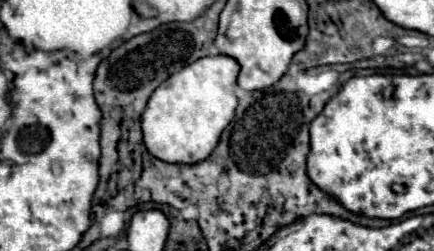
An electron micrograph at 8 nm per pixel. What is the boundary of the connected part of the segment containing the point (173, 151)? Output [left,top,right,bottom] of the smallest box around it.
[140,55,238,163]

